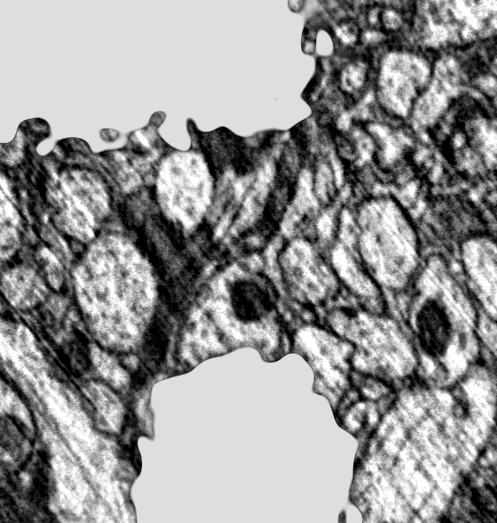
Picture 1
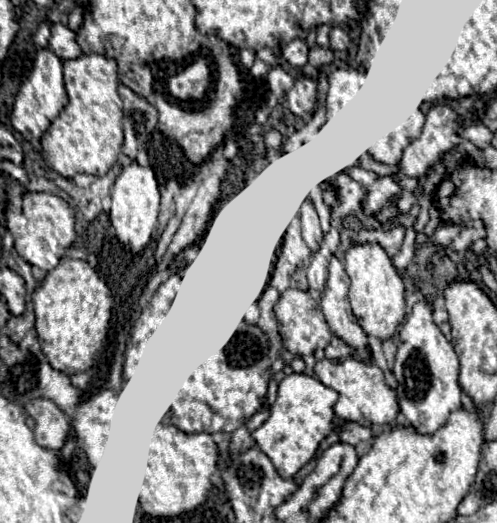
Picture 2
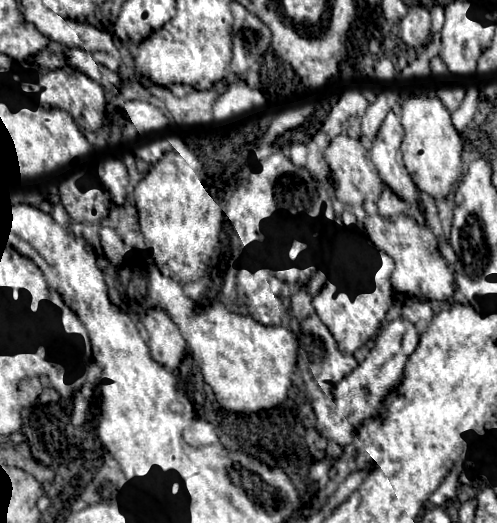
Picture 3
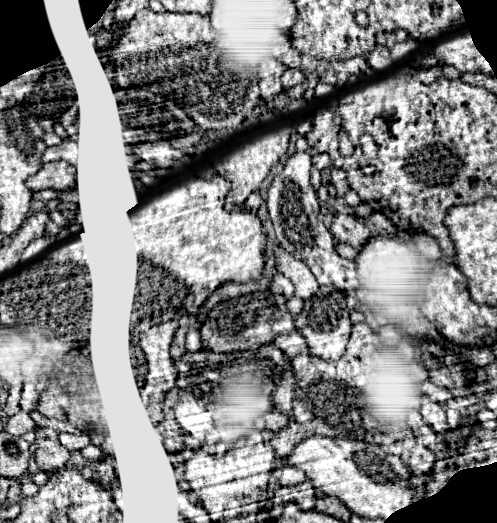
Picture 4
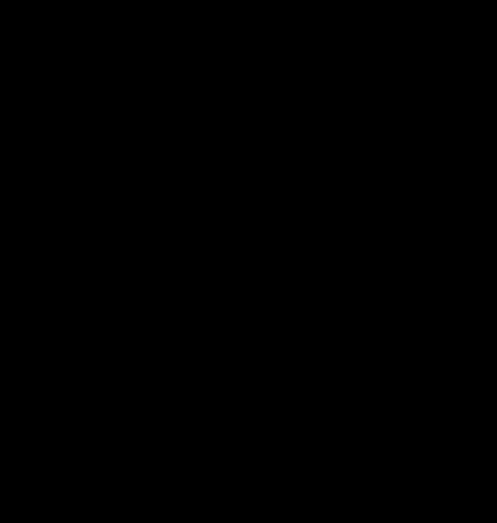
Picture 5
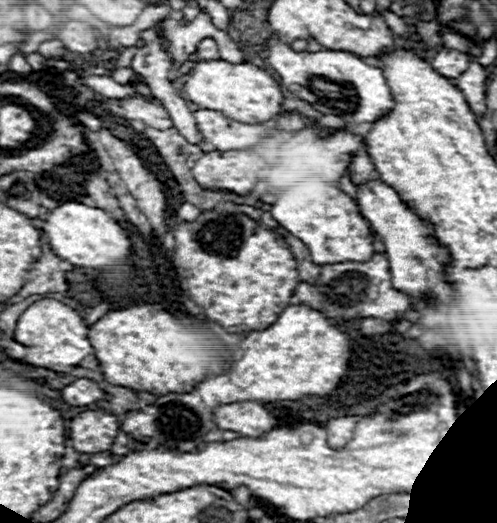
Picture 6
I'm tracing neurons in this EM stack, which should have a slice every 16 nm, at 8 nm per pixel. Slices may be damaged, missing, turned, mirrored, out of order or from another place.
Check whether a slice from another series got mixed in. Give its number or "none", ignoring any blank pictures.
4

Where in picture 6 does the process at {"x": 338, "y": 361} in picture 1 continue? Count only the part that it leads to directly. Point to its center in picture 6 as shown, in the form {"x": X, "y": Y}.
{"x": 327, "y": 219}

